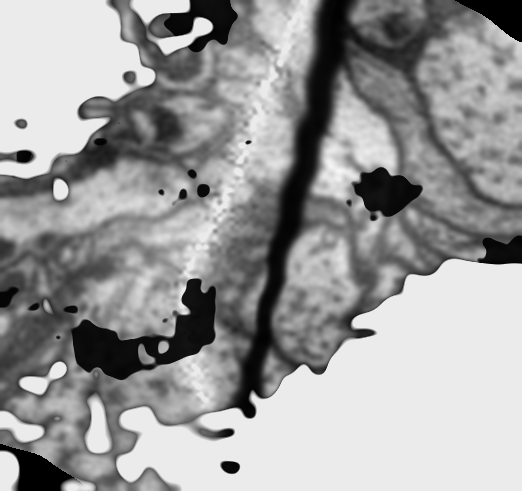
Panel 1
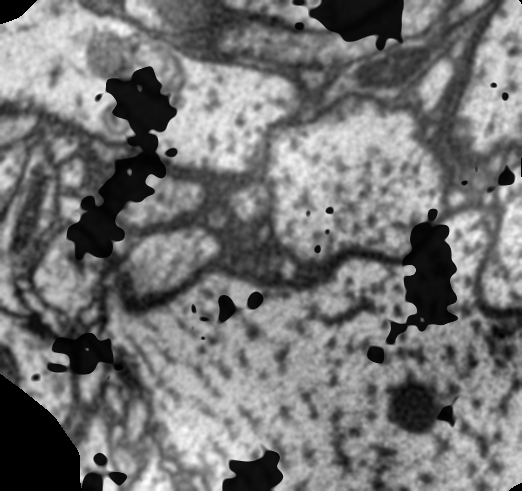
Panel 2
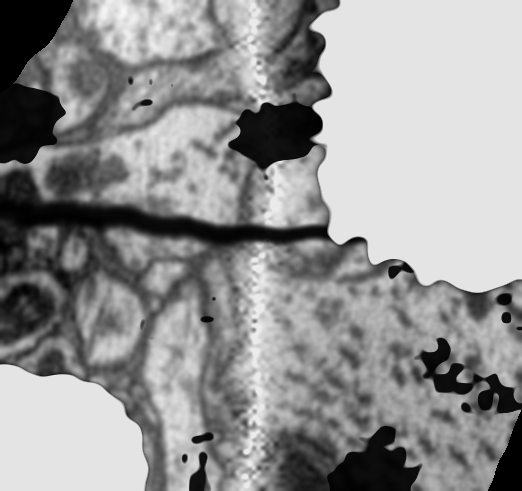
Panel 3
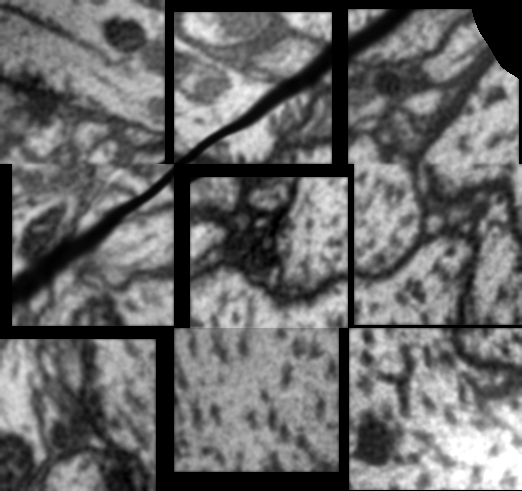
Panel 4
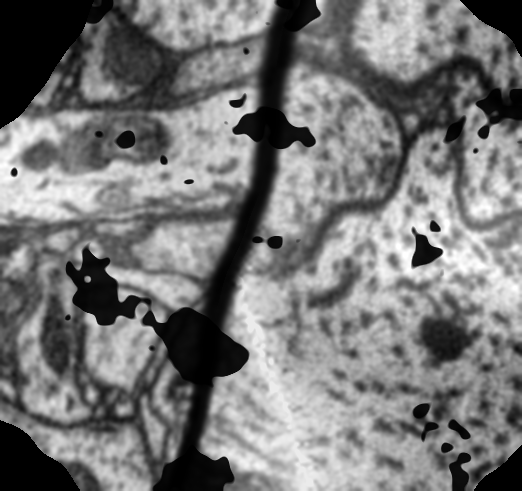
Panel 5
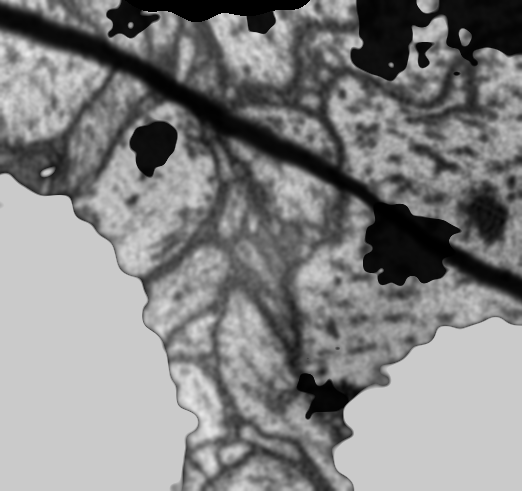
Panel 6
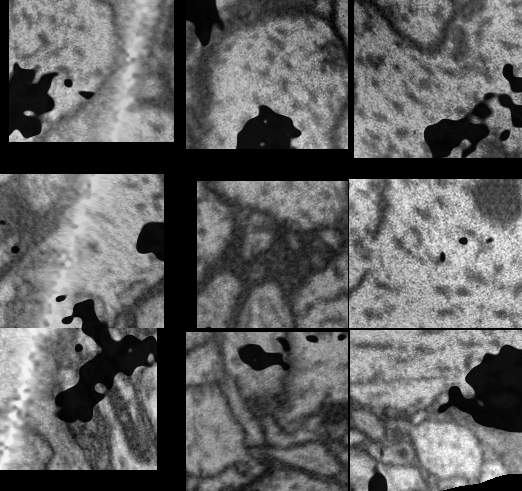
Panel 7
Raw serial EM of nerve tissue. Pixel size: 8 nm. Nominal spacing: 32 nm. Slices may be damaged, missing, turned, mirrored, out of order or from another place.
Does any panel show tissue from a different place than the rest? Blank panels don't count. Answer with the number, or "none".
none

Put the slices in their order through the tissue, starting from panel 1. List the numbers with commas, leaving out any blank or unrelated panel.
1, 3, 6, 4, 5, 7, 2

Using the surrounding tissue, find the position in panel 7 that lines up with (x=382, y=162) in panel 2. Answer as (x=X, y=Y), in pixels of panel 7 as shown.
(x=260, y=57)

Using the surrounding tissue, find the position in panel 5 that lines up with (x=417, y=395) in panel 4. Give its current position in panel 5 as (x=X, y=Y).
(x=453, y=281)

